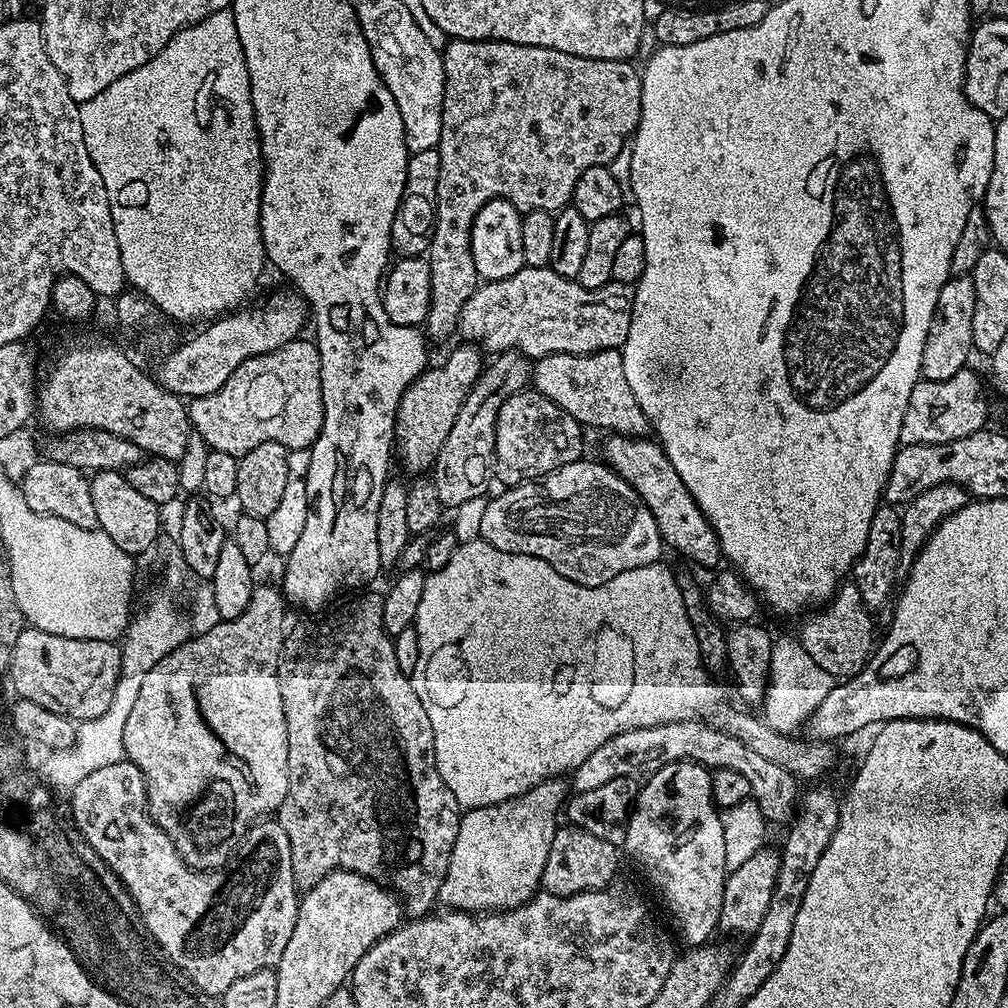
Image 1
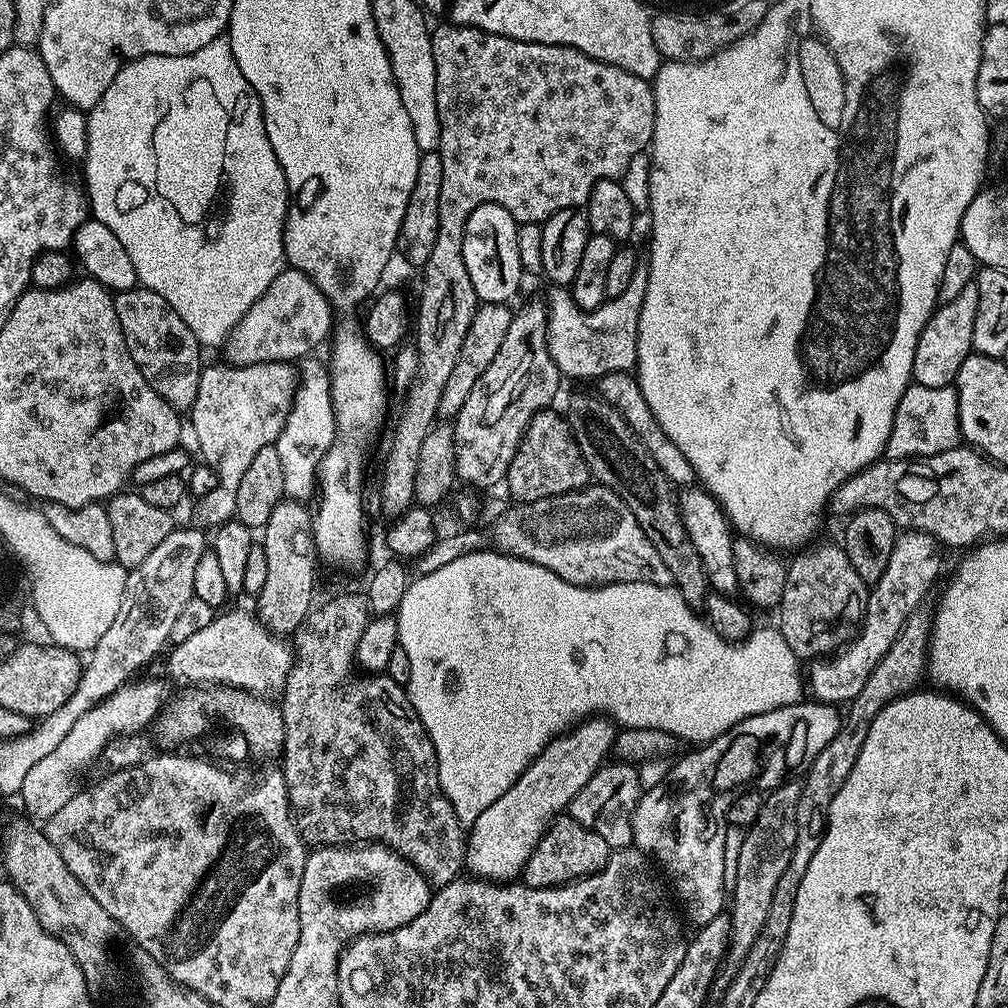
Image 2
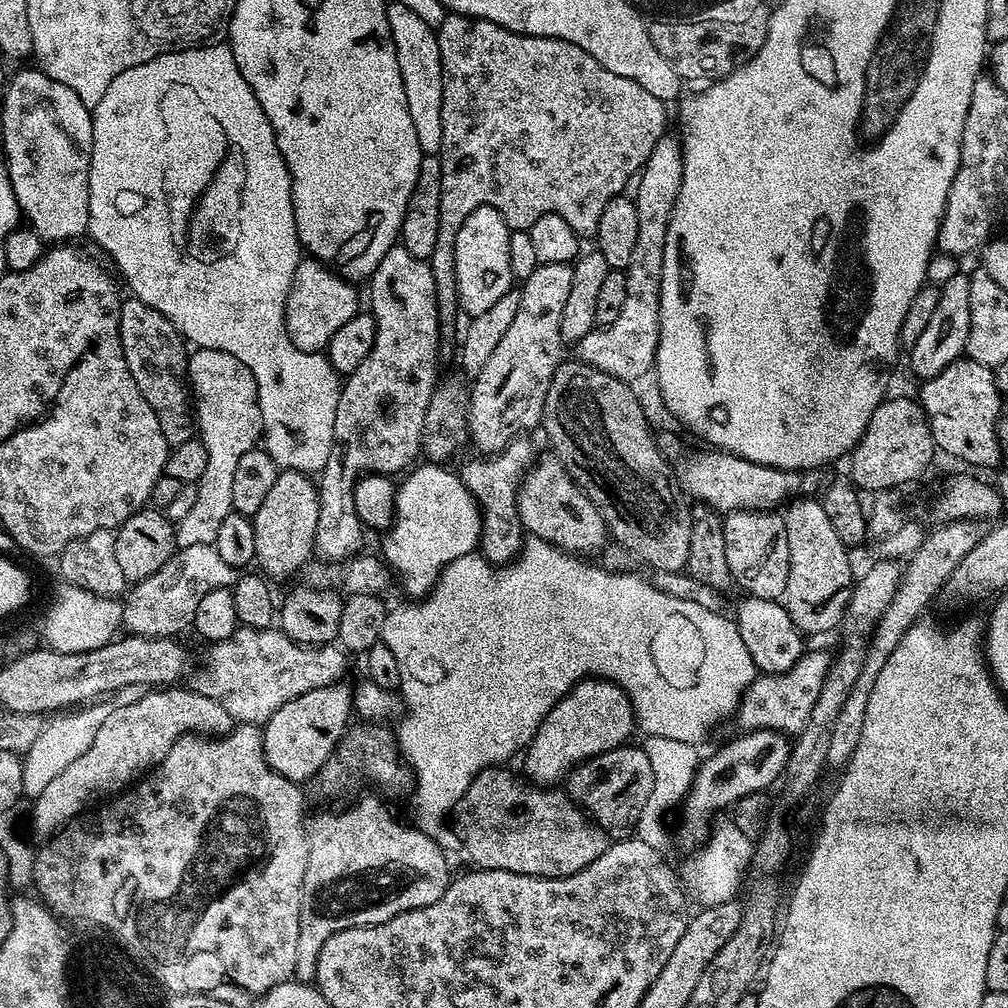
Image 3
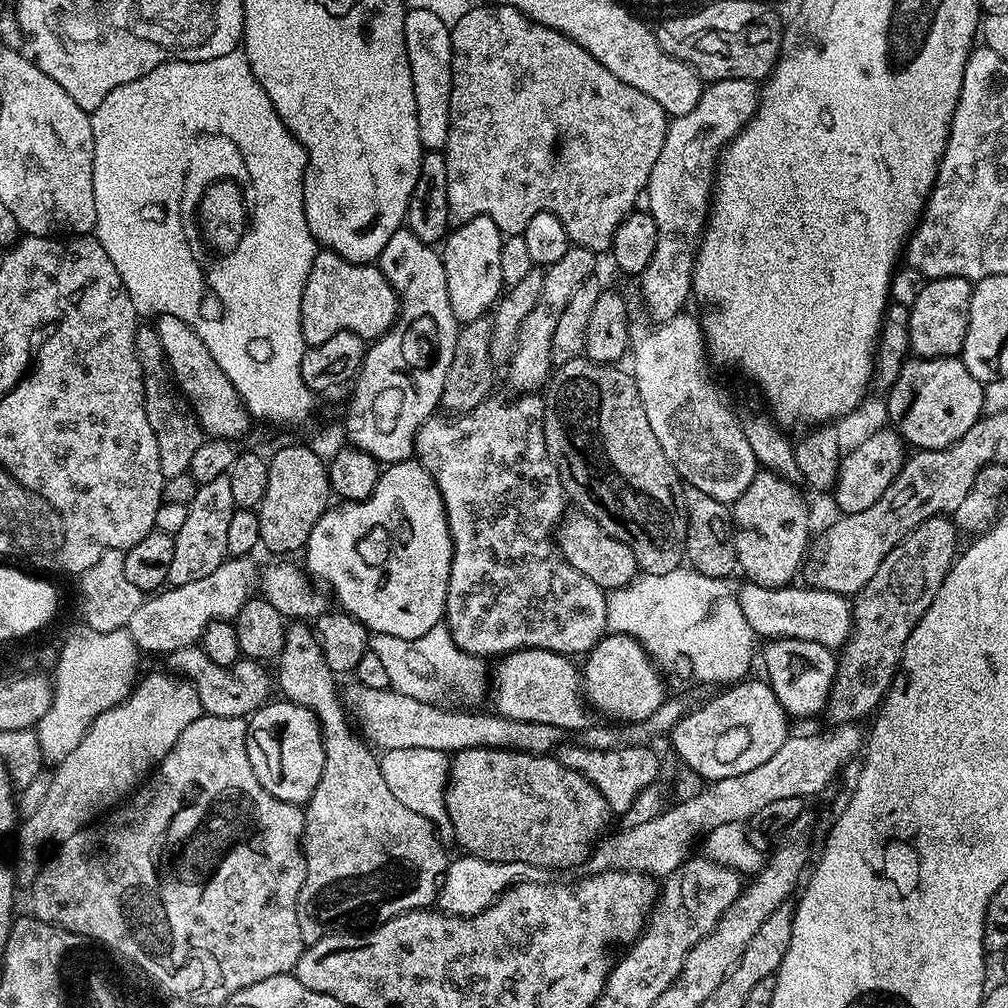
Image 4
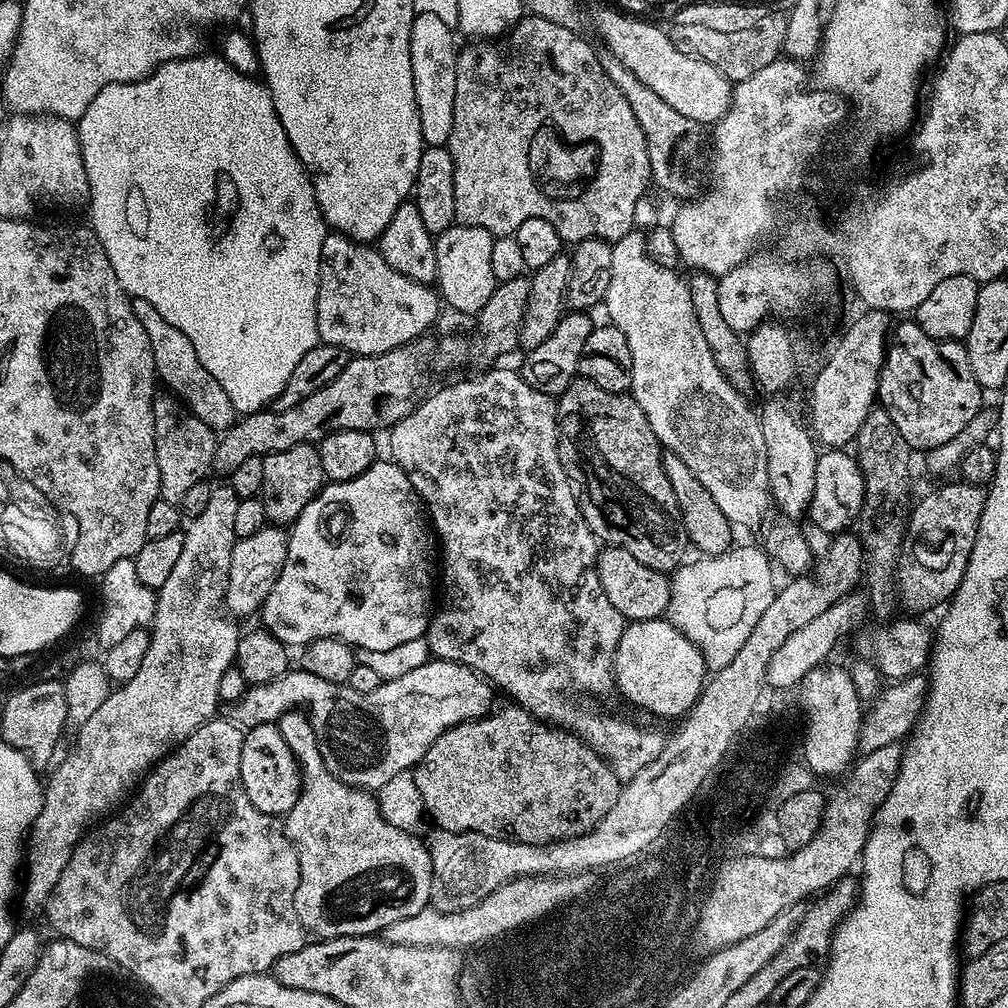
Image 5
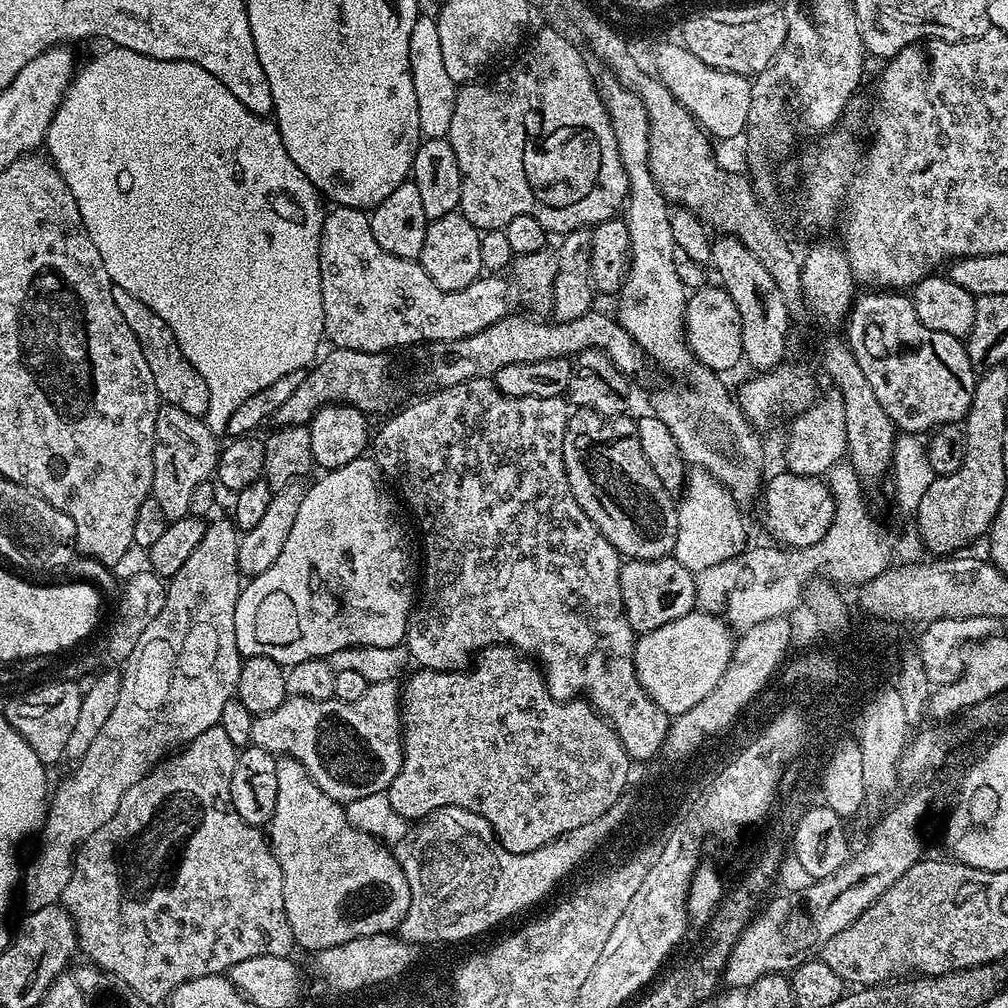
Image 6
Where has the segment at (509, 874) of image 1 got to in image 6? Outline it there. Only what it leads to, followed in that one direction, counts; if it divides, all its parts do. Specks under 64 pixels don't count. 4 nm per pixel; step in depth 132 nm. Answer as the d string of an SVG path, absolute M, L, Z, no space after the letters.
M693 610L682 618L674 618L674 622L666 622L666 626L658 626L658 630L643 633L636 641L632 661L638 674L638 682L642 682L646 694L654 698L654 702L658 702L658 706L662 706L669 717L675 718L690 710L690 706L698 706L698 702L702 702L702 698L706 698L706 694L710 694L710 690L718 686L722 674L726 674L733 647L733 629L721 617L714 616L711 612Z

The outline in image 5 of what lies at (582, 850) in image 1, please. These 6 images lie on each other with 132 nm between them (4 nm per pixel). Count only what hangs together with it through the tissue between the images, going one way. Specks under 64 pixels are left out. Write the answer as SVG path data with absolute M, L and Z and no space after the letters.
M511 706L512 708L500 708L488 713L481 720L467 720L450 730L446 730L426 750L426 754L418 761L414 769L418 794L422 796L424 811L436 823L435 827L441 832L481 832L487 836L508 837L516 841L517 844L554 844L559 840L570 840L575 836L586 834L593 828L601 818L618 802L622 782L610 770L610 766L601 758L596 751L586 742L582 742L572 732L554 730L551 724L531 716L525 708Z

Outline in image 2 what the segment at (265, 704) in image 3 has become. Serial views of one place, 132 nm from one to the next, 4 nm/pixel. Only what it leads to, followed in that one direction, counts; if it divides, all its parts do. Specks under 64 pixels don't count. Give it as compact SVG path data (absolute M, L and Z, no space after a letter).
M229 610L219 613L214 620L188 635L168 658L169 674L182 686L223 686L251 692L264 699L279 697L288 680L289 672L295 664L293 645L267 627L254 615L244 610Z

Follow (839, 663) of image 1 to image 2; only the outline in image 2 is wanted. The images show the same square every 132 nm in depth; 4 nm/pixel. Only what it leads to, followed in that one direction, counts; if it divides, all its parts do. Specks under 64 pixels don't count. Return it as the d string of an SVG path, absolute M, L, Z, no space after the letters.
M820 543L793 555L796 557L787 565L786 590L778 609L782 638L786 638L786 646L804 662L827 657L843 648L860 631L868 601L869 585L858 578L858 570L850 566L843 547L839 543Z

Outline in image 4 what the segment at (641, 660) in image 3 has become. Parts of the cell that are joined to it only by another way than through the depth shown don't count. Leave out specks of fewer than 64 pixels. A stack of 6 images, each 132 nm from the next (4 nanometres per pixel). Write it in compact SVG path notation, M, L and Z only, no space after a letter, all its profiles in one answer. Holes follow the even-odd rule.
M691 566L675 568L670 574L637 575L623 588L607 593L607 631L638 640L665 677L731 686L749 675L754 633L728 583L695 572ZM447 627L431 628L422 638L407 640L393 636L373 635L370 651L378 654L390 678L393 689L416 698L431 702L439 701L439 696L446 696L458 689L472 690L486 680L486 668L479 659L462 651L452 640ZM438 750L385 751L382 756L382 767L386 786L390 786L394 798L398 798L402 806L414 810L414 814L422 814L422 818L430 821L439 835L441 844L455 845L454 826L450 822L444 801L444 790L448 787L449 757Z

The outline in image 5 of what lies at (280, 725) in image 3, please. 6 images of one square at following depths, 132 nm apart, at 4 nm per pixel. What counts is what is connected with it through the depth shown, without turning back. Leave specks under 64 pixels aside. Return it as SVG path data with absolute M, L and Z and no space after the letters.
M275 723L254 726L244 732L242 742L242 786L246 790L246 798L262 814L280 818L298 802L300 793L300 766L296 753L286 746L286 738L280 733Z

